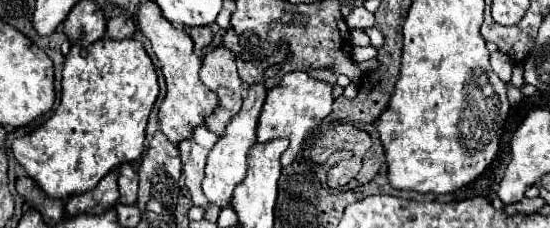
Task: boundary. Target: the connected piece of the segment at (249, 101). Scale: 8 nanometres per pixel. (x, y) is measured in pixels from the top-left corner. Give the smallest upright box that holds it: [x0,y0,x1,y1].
[202,85,266,209]

